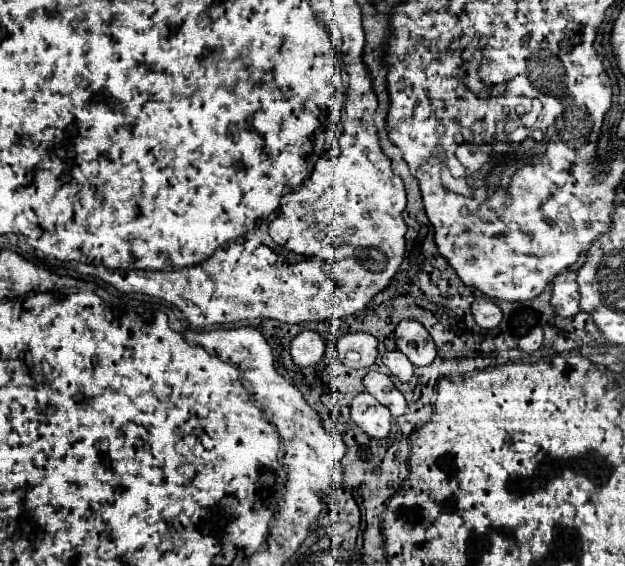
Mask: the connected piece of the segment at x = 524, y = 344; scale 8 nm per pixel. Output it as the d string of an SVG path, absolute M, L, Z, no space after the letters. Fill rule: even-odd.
M532 328L526 336L522 336L520 338L520 342L518 342L518 348L520 350L524 350L524 352L528 352L528 354L532 354L532 352L536 352L540 346L542 346L542 340L544 340L544 334L542 334L542 328Z

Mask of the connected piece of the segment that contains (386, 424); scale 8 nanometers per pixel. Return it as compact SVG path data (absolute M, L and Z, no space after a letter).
M360 392L350 404L352 422L370 438L386 438L390 432L392 414L374 396Z

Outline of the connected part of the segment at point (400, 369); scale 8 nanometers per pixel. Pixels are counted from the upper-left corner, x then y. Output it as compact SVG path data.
M400 350L384 352L384 354L382 354L382 362L384 362L386 368L390 370L390 374L396 376L400 382L410 382L412 374L414 374L414 366L410 364L410 360L408 360Z

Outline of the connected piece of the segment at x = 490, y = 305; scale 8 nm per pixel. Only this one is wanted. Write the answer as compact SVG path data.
M488 298L472 302L472 316L480 328L496 328L502 320L502 310Z

